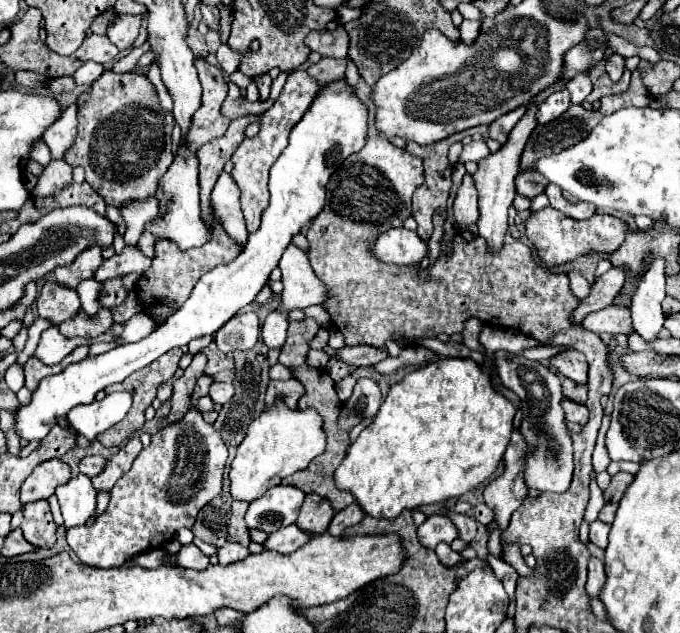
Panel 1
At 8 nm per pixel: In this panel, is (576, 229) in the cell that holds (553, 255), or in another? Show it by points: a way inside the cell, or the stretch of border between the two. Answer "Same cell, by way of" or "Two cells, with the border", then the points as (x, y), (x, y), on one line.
Same cell, by way of (566, 241)

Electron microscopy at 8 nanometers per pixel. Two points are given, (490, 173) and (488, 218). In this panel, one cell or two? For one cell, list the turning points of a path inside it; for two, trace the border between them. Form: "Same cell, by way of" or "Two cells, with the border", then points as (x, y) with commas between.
Same cell, by way of (491, 196)

